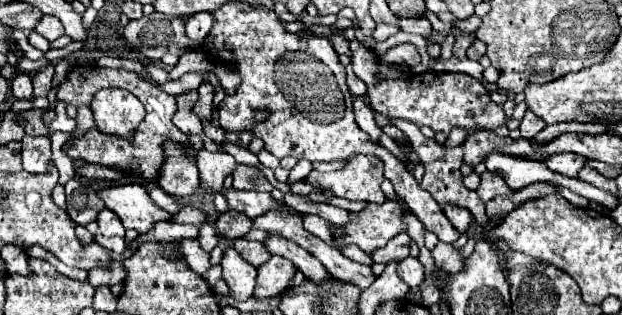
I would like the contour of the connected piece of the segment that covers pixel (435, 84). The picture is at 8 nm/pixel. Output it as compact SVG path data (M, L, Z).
M352 41L350 51L352 51L354 73L368 85L370 107L382 115L388 115L392 119L406 119L418 127L426 125L434 133L446 133L446 135L454 127L462 127L468 133L476 133L476 131L494 131L506 125L506 115L502 111L502 105L492 103L482 83L466 73L428 71L424 75L412 75L408 79L386 79L376 83L376 73L378 73L376 53L366 45L362 45L360 41Z

